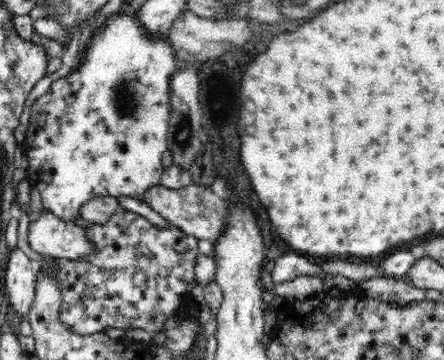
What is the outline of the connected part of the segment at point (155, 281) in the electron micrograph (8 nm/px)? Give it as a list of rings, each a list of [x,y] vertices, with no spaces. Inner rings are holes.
[[[123,208],[115,212],[105,224],[91,224],[86,229],[86,236],[96,245],[95,254],[91,258],[60,259],[62,265],[58,271],[52,271],[47,265],[41,268],[55,275],[61,283],[61,317],[70,332],[93,334],[104,331],[106,326],[124,330],[142,328],[150,333],[162,330],[166,320],[176,314],[176,306],[194,284],[195,262],[200,254],[197,239],[174,226],[157,228],[144,216]]]

